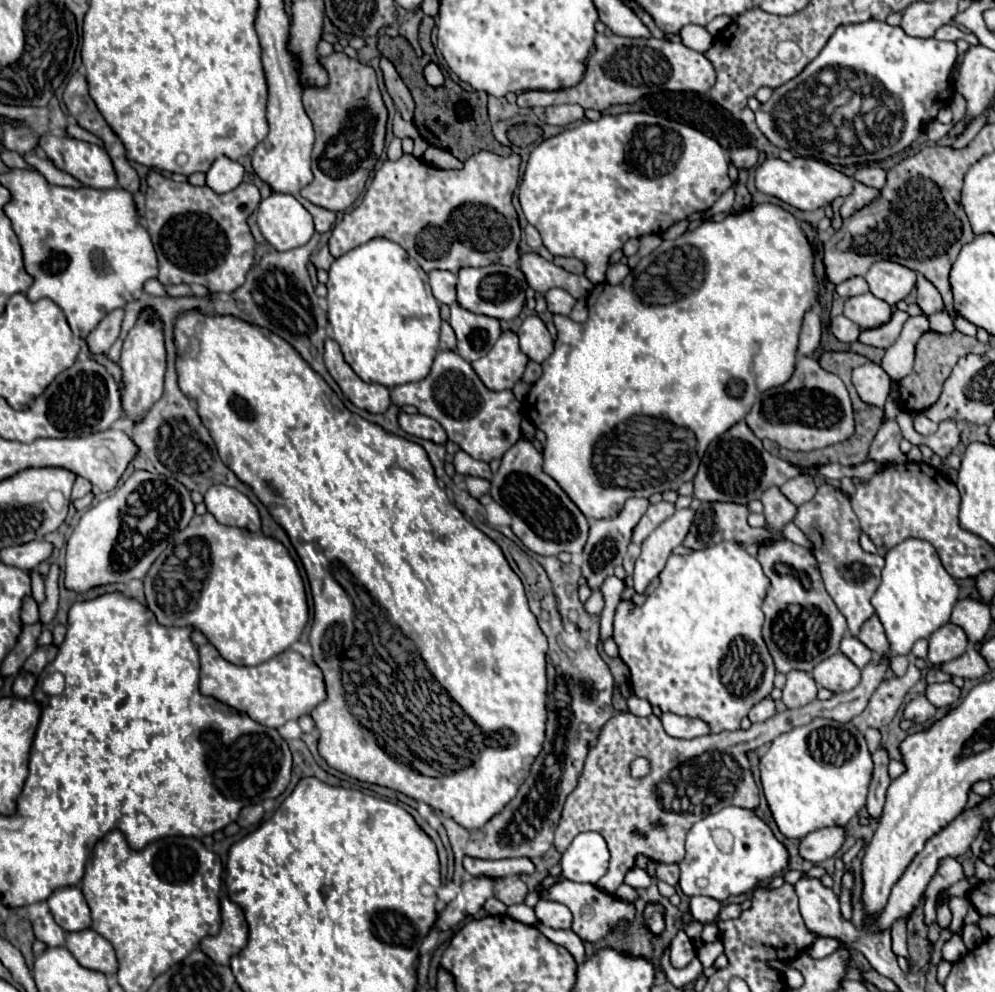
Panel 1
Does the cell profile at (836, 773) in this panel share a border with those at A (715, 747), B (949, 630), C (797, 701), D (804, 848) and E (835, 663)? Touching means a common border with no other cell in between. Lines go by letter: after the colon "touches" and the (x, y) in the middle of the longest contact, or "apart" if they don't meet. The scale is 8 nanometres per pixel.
A: touches (809, 723)
B: apart
C: apart
D: touches (820, 829)
E: apart

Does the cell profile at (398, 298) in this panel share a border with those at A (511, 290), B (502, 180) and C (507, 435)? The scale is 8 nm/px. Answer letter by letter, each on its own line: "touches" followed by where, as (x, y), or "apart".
A: apart
B: touches (391, 241)
C: touches (420, 379)

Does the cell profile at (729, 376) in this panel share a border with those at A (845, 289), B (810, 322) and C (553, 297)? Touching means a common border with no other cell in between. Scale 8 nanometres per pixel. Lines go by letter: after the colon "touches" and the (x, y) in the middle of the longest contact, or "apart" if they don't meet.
A: apart
B: touches (800, 330)
C: touches (561, 314)

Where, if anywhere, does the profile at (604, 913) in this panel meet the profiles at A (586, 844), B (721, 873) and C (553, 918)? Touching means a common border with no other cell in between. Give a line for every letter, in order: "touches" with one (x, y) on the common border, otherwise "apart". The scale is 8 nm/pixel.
A: touches (580, 881)
B: apart
C: touches (565, 905)

